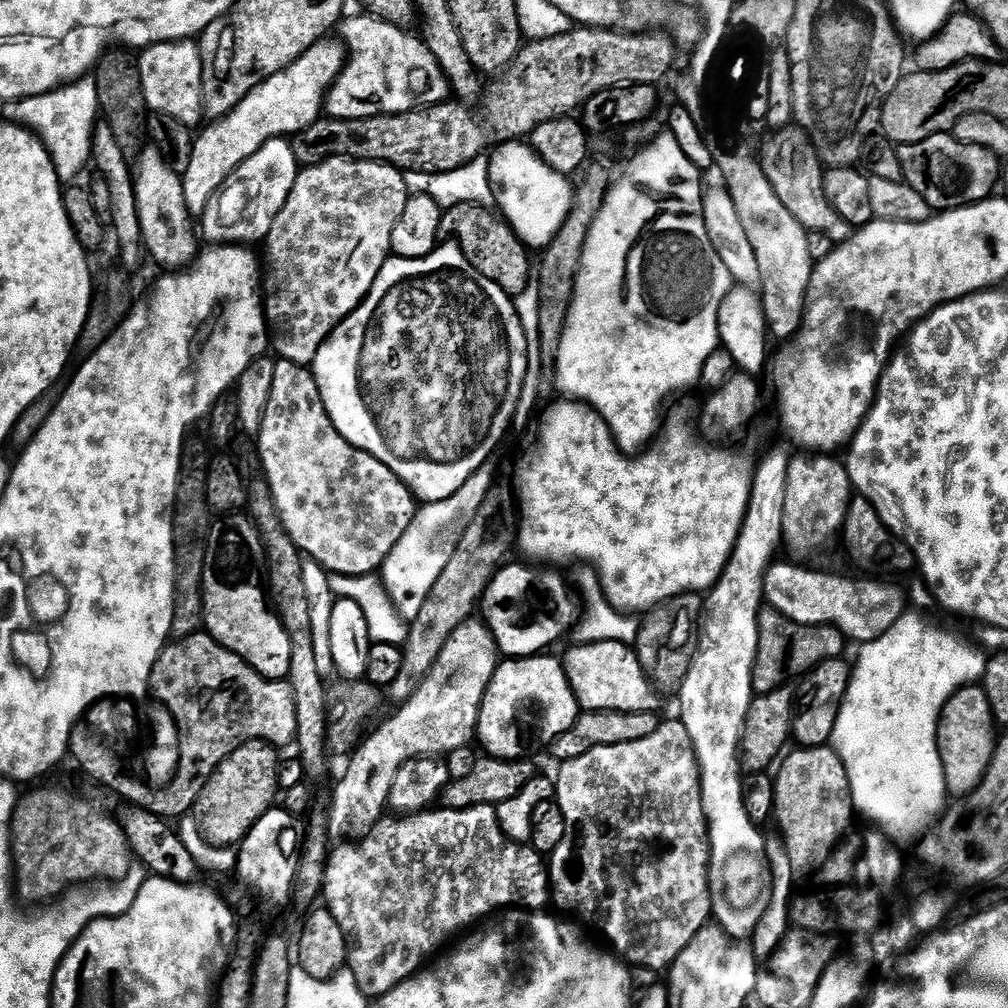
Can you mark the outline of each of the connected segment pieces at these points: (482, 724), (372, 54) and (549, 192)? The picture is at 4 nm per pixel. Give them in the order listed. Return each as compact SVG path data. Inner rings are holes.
M552 654L508 658L497 663L479 713L478 740L489 757L521 759L528 740L535 736L555 738L572 728L578 715L578 705L572 695L568 673L559 659L548 655Z
M367 14L345 17L339 28L353 54L327 93L324 110L331 119L406 114L445 101L448 94L446 77L419 37L408 38L400 44L404 38L399 25Z
M501 143L497 148L488 160L488 181L496 199L495 207L504 211L503 219L523 245L543 250L558 234L572 208L573 181L553 171L527 143Z

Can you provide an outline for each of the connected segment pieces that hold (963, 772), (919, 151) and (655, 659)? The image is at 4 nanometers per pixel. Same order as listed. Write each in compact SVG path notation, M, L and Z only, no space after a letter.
M965 686L957 690L940 712L936 727L936 741L944 771L947 791L967 794L975 790L983 780L996 752L998 732L992 719L992 707L983 687Z
M939 132L922 142L902 144L898 148L904 179L933 210L951 210L966 208L970 204L978 204L981 200L989 199L993 195L992 187L996 184L996 175L1000 172L1001 161L992 152L982 150L980 146L970 146L966 142L958 142L947 132Z
M684 592L643 613L644 621L640 624L634 651L657 693L679 693L688 671L692 669L692 662L696 659L698 637L702 632L702 613L705 608L705 601L697 593Z

